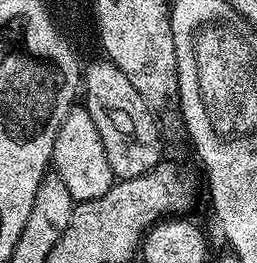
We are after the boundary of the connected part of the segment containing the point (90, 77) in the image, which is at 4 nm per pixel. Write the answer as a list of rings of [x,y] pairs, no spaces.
[[[107,61],[92,63],[89,67],[87,64],[82,83],[85,88],[88,86],[86,106],[90,117],[94,117],[94,125],[98,125],[98,137],[102,137],[102,149],[106,149],[106,161],[110,161],[113,176],[117,180],[142,177],[142,173],[161,163],[164,147],[152,116],[155,115],[153,108],[138,97],[138,89],[130,85],[126,73]]]

